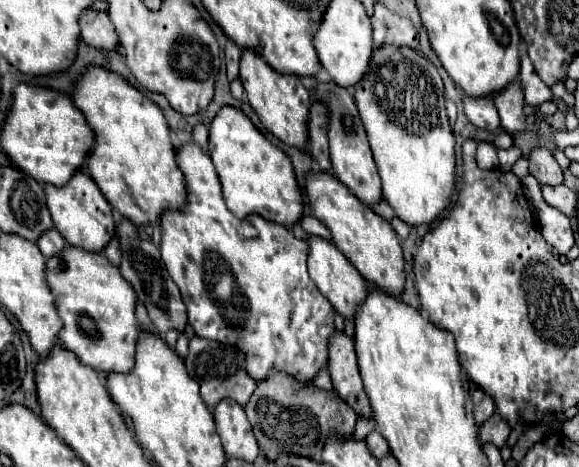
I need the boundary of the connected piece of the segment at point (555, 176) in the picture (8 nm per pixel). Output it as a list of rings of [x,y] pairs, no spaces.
[[[545,147],[533,149],[527,161],[529,161],[529,175],[533,175],[541,185],[559,185],[563,181],[563,171],[549,149]]]

